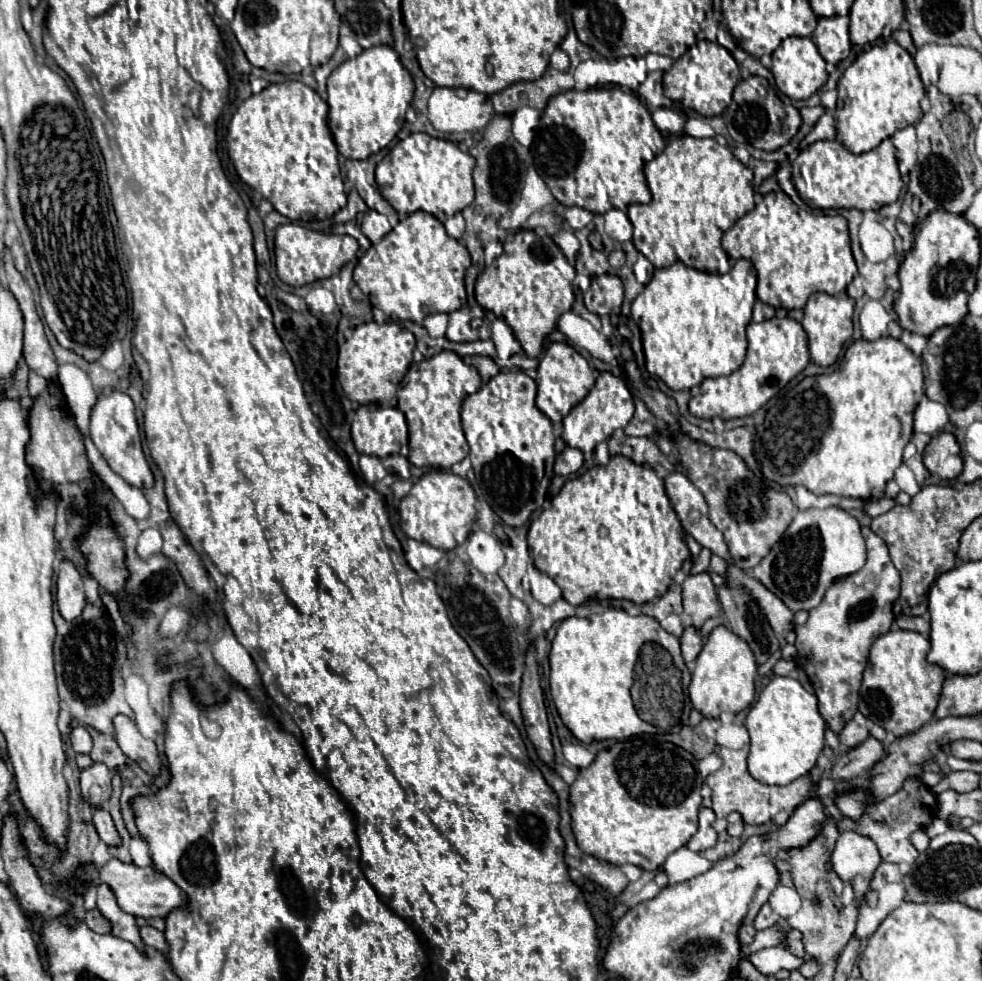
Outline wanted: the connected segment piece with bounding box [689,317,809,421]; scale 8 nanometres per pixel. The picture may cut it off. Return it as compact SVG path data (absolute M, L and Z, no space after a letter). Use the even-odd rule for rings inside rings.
M791 317L767 319L761 323L749 323L747 327L747 355L743 365L727 377L713 377L701 383L699 395L689 401L689 411L701 419L733 419L749 417L759 411L771 397L775 397L795 375L799 375L809 363L807 333Z

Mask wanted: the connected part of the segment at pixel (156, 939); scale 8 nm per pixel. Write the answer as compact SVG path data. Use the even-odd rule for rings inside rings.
M145 925L145 927L141 927L141 929L139 929L139 933L141 933L141 939L143 939L143 943L145 943L147 947L157 949L157 951L163 951L163 953L167 951L165 937L163 937L163 933L161 933L161 931L157 931L155 927Z

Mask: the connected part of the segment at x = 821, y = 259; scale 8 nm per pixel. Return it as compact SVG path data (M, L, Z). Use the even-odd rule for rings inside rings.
M767 193L763 201L723 233L723 249L733 259L749 259L757 273L757 299L771 307L803 309L815 291L837 295L857 275L847 221L841 215L811 215L795 207L783 193Z

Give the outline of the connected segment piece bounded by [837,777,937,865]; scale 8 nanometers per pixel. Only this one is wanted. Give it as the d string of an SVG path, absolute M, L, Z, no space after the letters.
M909 777L903 781L903 787L897 793L885 797L883 801L867 805L861 819L853 821L849 817L837 817L837 829L839 831L849 829L849 831L855 831L859 835L873 839L875 845L879 847L883 861L913 865L915 859L919 857L919 851L911 845L909 837L913 831L927 829L927 825L935 817L937 817L937 795L919 777Z

